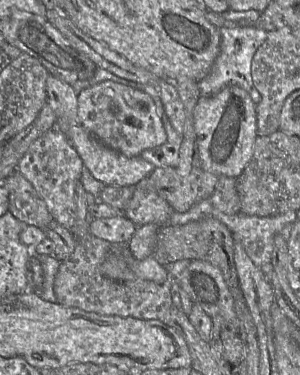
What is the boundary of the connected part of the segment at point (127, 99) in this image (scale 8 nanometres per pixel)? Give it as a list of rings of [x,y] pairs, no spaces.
[[[103,81],[83,89],[77,95],[77,117],[79,123],[103,145],[127,157],[137,157],[142,151],[165,143],[166,132],[157,115],[152,98],[138,89],[114,81]]]

